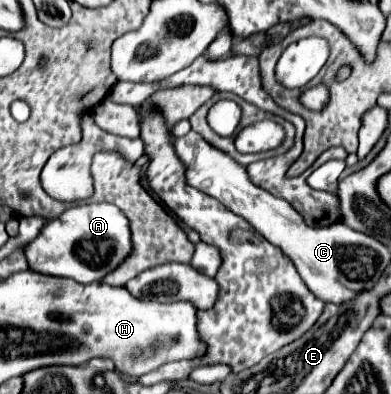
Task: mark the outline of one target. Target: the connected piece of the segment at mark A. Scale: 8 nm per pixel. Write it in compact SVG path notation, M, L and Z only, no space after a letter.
M111 203L71 207L61 217L47 221L41 233L23 247L31 271L53 277L69 277L83 285L101 281L129 255L129 251L131 251L129 221Z

